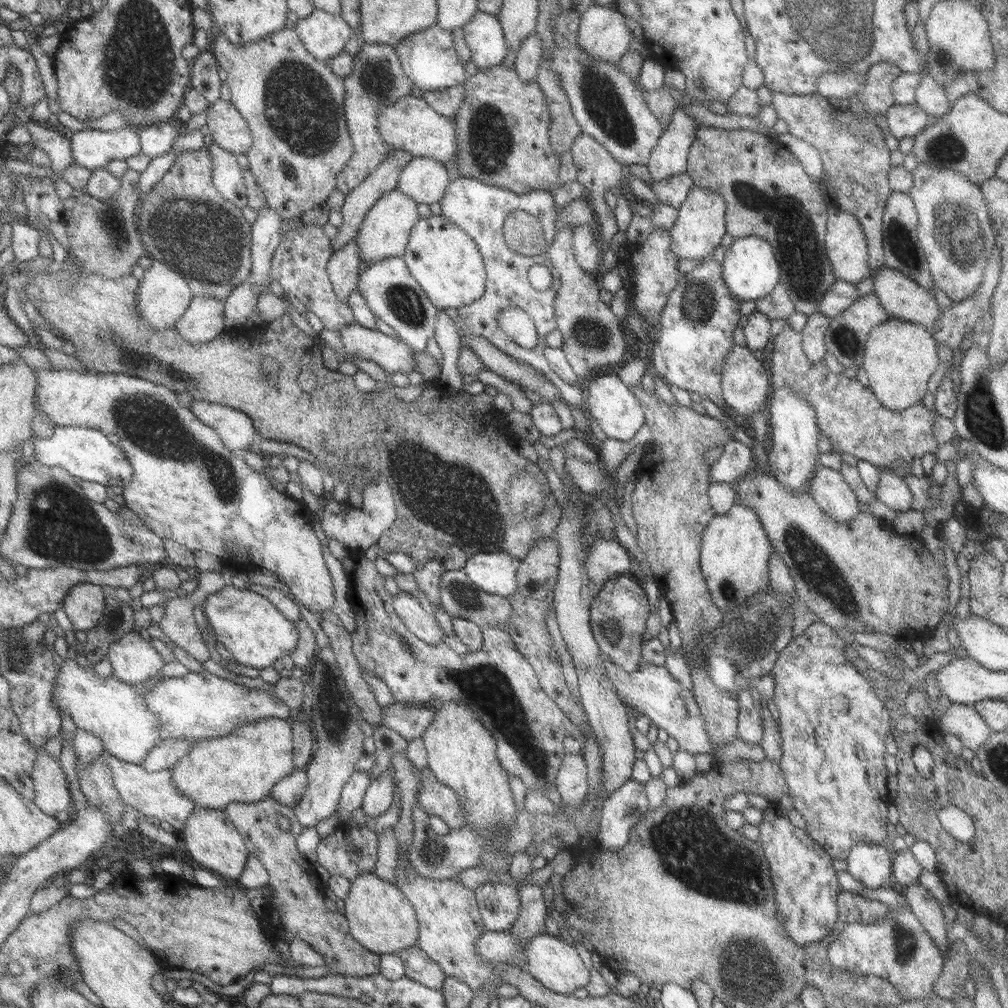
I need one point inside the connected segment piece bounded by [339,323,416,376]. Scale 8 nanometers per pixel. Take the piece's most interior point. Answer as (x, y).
(395, 356)

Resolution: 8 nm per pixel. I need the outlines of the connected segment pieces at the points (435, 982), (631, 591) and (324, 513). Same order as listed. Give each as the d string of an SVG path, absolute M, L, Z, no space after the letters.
M417 945L397 955L405 962L407 977L437 990L444 987L447 978L445 970L431 960Z
M626 574L604 582L594 594L589 605L588 624L601 654L615 666L627 672L633 672L642 665L641 634L646 632L644 623L649 612L650 607L645 599L642 581Z
M387 478L371 480L362 488L363 508L354 507L349 500L337 501L327 498L322 503L317 522L327 538L334 538L345 548L365 551L367 548L374 548L383 533L392 528L396 522L397 509L394 492Z

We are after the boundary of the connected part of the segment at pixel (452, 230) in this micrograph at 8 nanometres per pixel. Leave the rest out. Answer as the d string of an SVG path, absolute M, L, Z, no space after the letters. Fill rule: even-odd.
M433 215L419 220L411 231L410 244L402 256L418 279L427 296L440 310L470 305L483 296L485 272L478 243L466 230L447 220L443 215Z

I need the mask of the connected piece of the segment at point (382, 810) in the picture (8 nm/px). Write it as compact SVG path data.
M385 771L376 779L372 780L365 794L363 807L367 817L373 822L389 811L394 805L393 796L395 796L395 782L391 774Z

